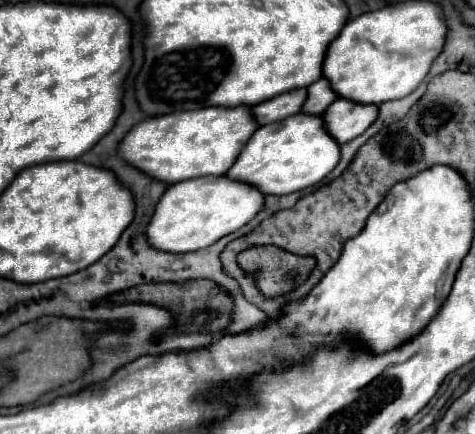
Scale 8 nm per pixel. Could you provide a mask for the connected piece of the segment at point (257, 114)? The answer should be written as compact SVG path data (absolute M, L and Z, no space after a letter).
M290 90L288 94L280 94L268 102L262 102L260 106L252 106L252 118L258 126L266 126L272 122L280 122L292 114L300 112L300 106L304 104L306 90Z

